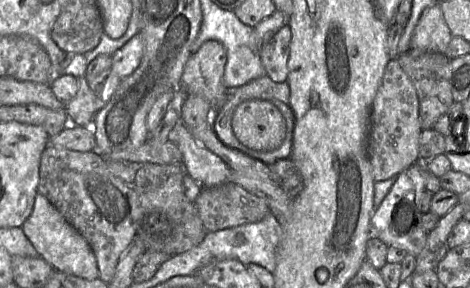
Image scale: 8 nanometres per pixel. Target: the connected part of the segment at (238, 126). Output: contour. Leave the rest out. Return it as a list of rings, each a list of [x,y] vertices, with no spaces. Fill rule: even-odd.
[[[250,99],[239,104],[233,113],[232,130],[244,146],[262,152],[277,149],[286,137],[282,113],[263,99]]]

